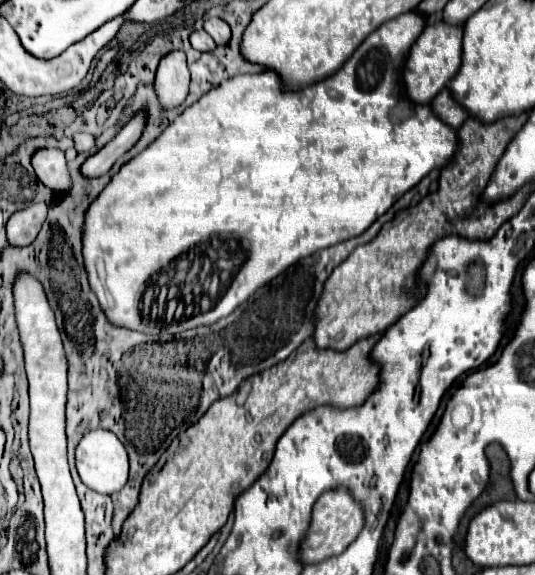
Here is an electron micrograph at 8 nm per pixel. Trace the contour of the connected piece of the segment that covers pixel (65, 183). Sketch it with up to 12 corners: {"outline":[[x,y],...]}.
{"outline":[[42,149],[32,157],[38,179],[52,191],[70,193],[64,153]]}

